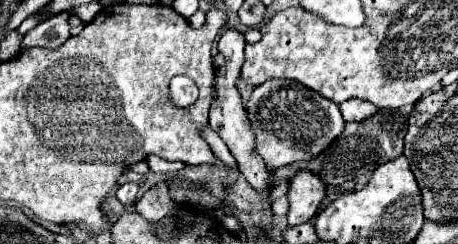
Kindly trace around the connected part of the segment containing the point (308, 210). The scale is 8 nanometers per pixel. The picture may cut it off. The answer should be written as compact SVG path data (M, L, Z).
M300 171L288 189L288 227L310 221L326 197L326 185L308 171Z

